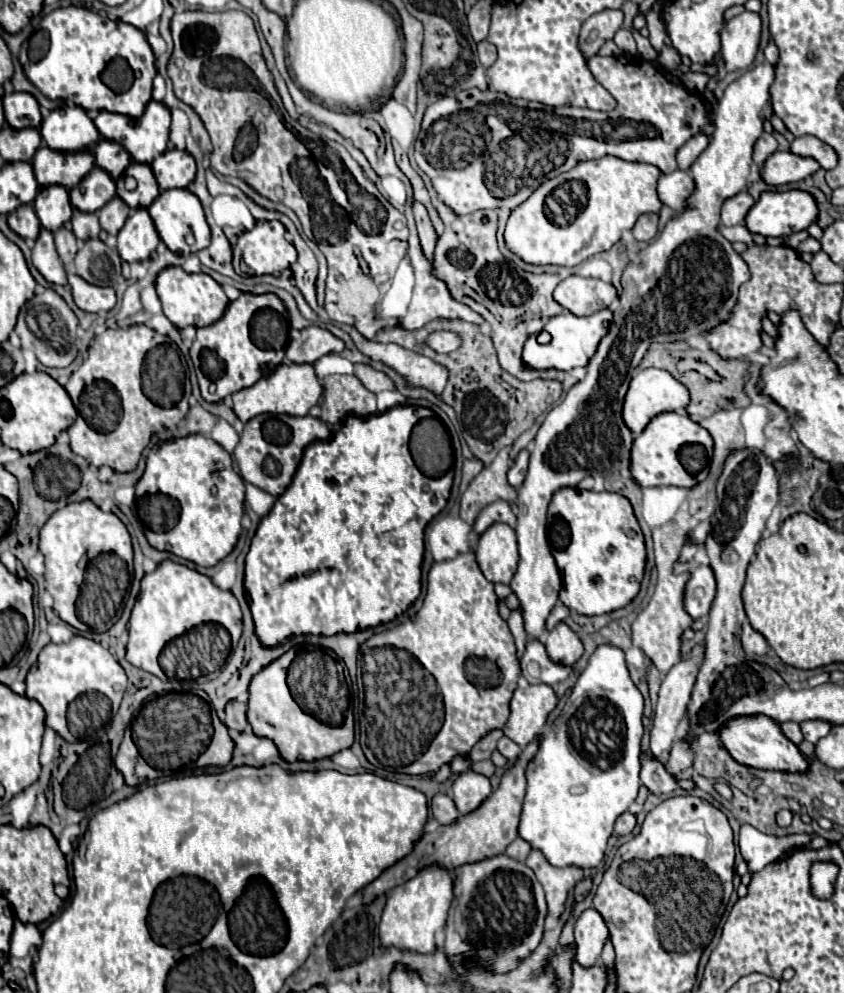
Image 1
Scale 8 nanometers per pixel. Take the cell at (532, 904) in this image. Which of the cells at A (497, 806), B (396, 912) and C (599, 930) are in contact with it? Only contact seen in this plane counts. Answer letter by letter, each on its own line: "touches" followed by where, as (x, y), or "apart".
A: touches (477, 860)
B: touches (452, 899)
C: apart

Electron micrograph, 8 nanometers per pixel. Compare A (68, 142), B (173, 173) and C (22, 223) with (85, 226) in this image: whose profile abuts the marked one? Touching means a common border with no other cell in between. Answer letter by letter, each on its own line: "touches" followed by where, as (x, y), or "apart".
A: apart
B: apart
C: apart

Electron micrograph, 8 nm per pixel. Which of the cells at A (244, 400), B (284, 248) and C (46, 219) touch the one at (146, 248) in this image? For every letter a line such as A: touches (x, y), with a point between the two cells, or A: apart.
A: apart
B: apart
C: apart

